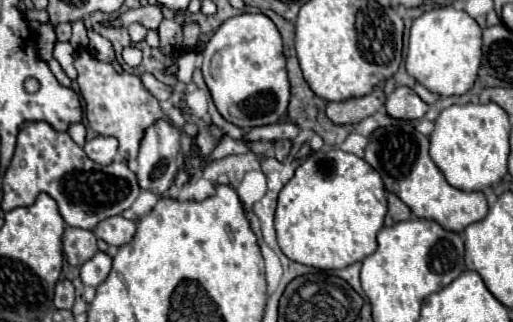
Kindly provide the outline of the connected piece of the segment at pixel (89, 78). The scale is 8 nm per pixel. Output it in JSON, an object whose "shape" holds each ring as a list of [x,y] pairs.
{"shape":[[[77,49],[75,69],[77,69],[77,85],[81,97],[85,99],[85,117],[89,121],[89,127],[99,135],[115,137],[119,141],[119,153],[125,159],[135,157],[143,131],[157,119],[165,117],[159,101],[143,87],[137,75],[115,73],[111,63],[99,61],[89,49]]]}

